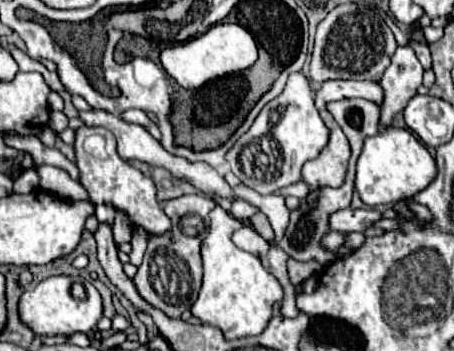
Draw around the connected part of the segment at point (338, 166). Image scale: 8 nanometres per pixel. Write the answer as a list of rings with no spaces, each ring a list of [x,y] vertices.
[[[321,110],[321,118],[329,128],[329,142],[315,160],[309,160],[303,166],[303,180],[313,188],[325,188],[325,186],[335,188],[341,186],[345,180],[351,150],[347,136],[343,134],[335,118],[327,110]]]

